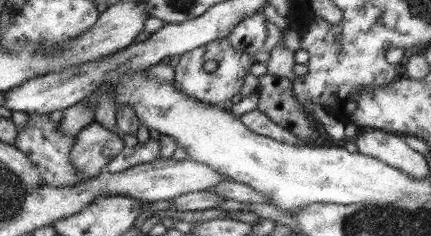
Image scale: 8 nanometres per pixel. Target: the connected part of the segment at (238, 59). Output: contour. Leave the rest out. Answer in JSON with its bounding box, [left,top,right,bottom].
[174,39,254,105]

